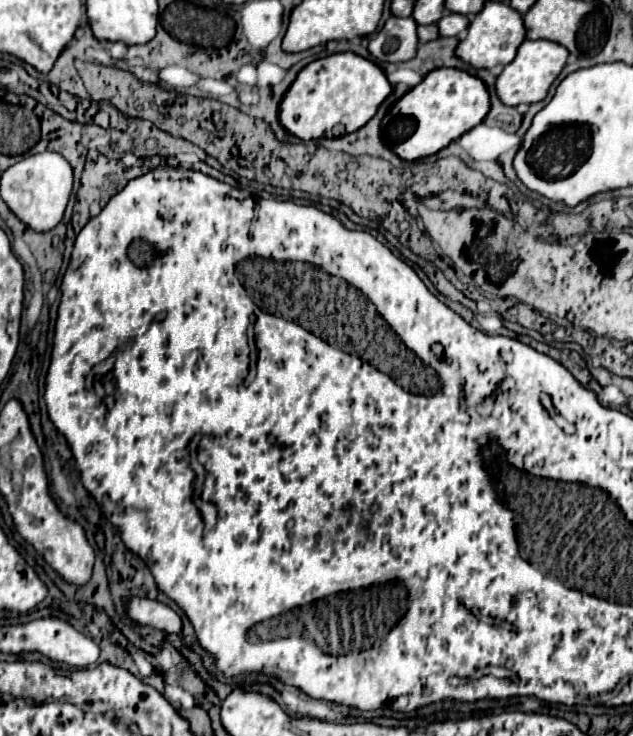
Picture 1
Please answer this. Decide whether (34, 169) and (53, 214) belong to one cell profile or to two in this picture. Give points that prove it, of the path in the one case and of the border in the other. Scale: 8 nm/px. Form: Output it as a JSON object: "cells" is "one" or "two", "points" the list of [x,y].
{"cells":"one","points":[[43,192]]}

